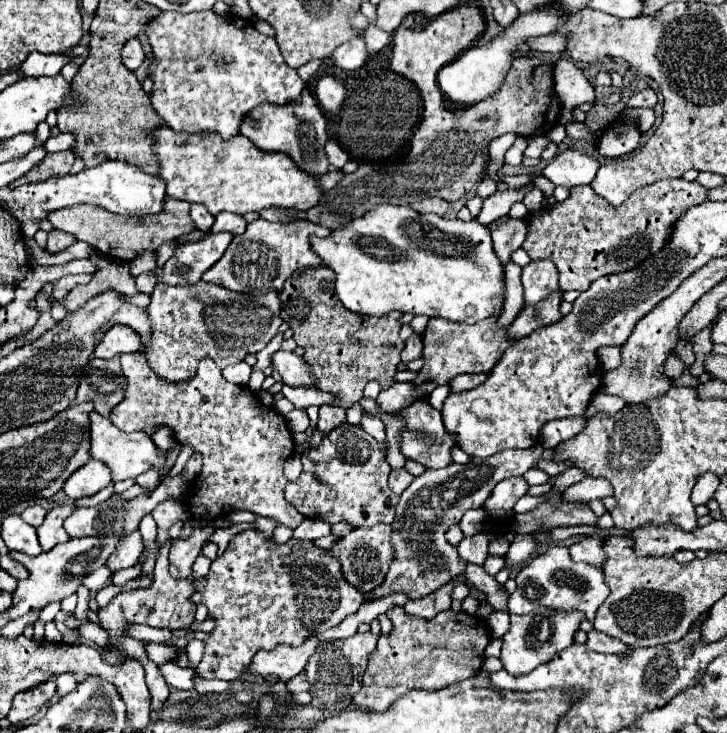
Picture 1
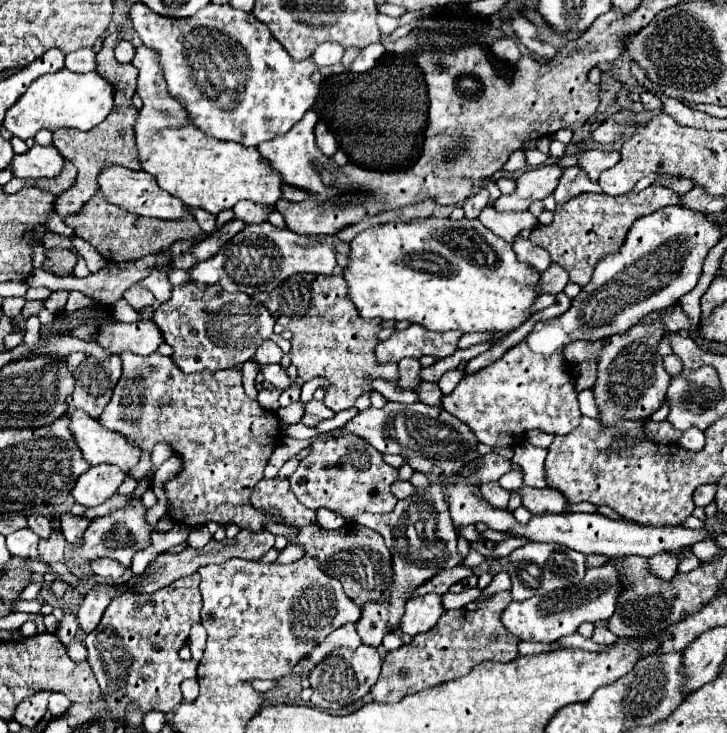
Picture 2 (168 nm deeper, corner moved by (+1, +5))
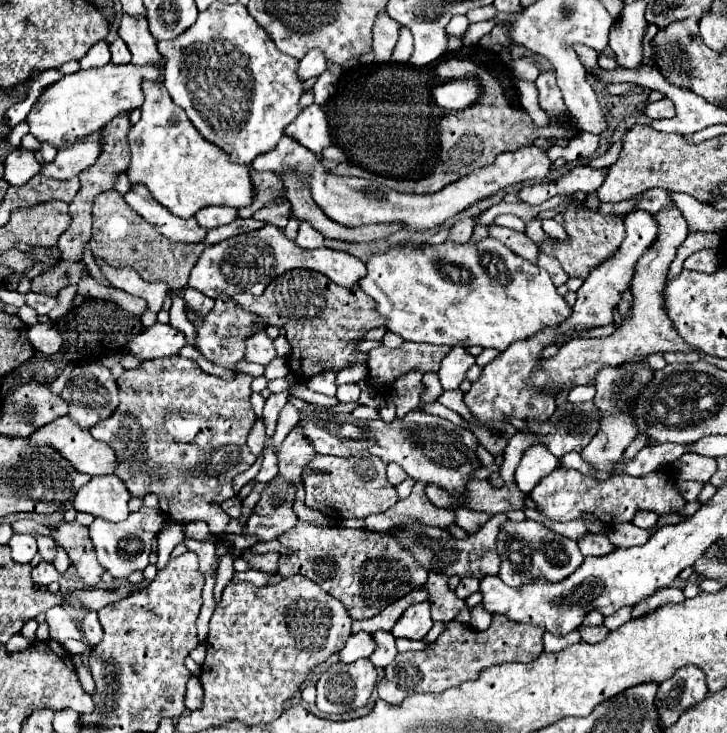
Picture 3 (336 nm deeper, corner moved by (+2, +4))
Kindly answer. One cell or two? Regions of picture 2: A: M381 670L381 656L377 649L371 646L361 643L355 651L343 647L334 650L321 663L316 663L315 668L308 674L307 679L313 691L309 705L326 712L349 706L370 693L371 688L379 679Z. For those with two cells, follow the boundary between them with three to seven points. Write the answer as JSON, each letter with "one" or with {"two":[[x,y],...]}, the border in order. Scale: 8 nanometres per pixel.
{"A":"one"}

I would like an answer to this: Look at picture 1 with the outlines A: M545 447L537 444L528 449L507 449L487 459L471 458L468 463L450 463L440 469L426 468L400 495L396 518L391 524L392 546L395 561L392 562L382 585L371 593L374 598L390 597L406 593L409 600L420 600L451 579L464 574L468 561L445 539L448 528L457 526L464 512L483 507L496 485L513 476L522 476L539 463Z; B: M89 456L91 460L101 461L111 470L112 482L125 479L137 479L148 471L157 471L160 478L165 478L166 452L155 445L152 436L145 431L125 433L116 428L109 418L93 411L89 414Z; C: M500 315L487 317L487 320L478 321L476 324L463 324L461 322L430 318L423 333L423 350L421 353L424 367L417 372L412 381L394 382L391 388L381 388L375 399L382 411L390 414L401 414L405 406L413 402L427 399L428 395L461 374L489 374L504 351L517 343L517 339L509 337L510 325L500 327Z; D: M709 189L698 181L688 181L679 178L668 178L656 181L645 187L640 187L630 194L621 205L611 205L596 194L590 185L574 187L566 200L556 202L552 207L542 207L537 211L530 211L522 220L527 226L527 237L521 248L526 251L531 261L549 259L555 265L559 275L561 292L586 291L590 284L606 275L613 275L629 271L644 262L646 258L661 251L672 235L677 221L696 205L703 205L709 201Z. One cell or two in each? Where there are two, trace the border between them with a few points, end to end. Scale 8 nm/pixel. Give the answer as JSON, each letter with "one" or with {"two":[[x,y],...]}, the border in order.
{"A":"one","B":"one","C":"one","D":"one"}

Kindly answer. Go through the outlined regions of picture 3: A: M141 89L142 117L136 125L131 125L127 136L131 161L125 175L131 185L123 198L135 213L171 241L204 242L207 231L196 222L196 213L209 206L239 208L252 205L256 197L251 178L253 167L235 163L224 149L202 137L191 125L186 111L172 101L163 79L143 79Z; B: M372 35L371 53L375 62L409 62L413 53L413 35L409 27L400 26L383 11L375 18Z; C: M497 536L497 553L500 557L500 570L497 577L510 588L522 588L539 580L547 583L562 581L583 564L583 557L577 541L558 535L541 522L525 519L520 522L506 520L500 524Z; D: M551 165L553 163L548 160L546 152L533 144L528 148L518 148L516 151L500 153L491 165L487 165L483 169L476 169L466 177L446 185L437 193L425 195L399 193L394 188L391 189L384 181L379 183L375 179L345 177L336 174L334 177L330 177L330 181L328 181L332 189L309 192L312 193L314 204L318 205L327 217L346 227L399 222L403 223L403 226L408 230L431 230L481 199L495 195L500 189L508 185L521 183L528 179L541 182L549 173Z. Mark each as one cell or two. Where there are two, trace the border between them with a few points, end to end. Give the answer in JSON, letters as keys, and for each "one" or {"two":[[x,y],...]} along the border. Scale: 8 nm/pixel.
{"A":{"two":[[131,184],[140,182],[155,200],[163,204],[174,214],[183,218],[194,218]]},"B":{"two":[[400,26],[398,28],[398,38],[390,53],[391,61]]},"C":"one","D":"one"}

